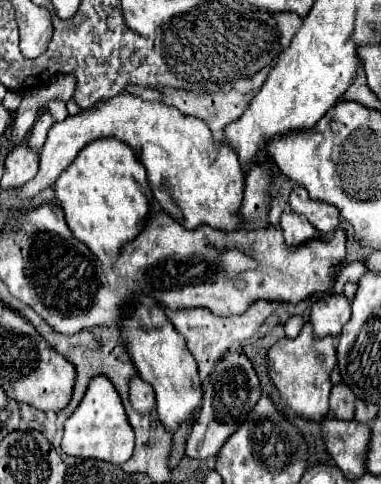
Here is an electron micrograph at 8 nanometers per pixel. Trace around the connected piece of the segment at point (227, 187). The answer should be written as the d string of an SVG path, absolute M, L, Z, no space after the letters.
M128 93L100 101L100 103L96 103L96 107L84 109L78 115L68 115L64 121L54 123L50 127L48 139L40 151L38 175L18 189L20 207L28 205L30 199L34 195L38 195L42 189L52 187L54 181L58 179L58 175L74 161L74 157L90 141L96 141L100 137L118 137L128 147L132 147L132 151L140 157L140 163L146 167L148 175L162 175L164 173L164 177L148 177L148 183L152 187L154 199L160 203L160 207L172 219L178 219L178 223L182 223L184 227L190 227L190 229L200 227L200 225L218 227L222 231L238 229L238 219L234 219L234 215L238 215L238 207L242 207L242 187L244 187L246 175L242 175L242 167L240 167L234 151L230 151L230 147L226 147L226 143L222 143L218 147L216 141L212 139L210 127L206 127L206 123L202 119L188 117L188 115L180 113L176 107L166 105L164 101L148 101L148 99L140 99L136 95L128 95Z

